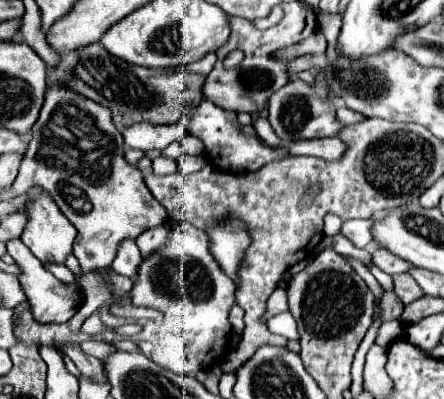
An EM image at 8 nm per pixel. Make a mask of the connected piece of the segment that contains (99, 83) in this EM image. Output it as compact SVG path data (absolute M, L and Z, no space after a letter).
M90 44L82 50L64 54L60 66L56 70L48 70L48 82L64 82L76 92L110 108L114 124L118 128L126 128L134 122L150 122L156 126L178 122L204 100L202 86L206 82L206 74L134 66L108 54L102 44Z

